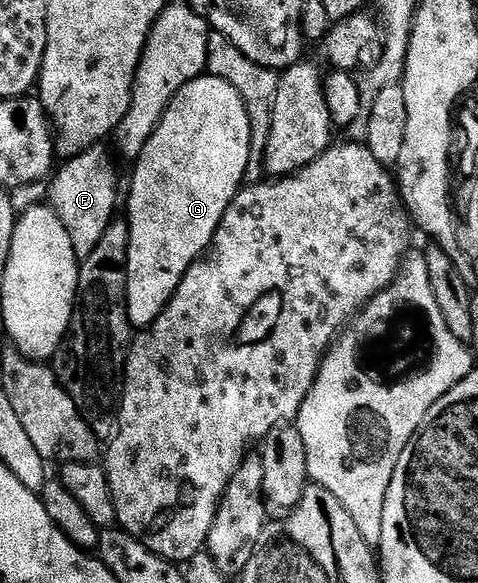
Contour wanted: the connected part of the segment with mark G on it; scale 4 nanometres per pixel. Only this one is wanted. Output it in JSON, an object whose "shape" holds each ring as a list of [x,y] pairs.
{"shape":[[[197,76],[173,96],[161,124],[157,124],[153,136],[149,136],[149,144],[145,144],[141,156],[134,159],[131,191],[125,194],[125,217],[131,237],[127,318],[132,327],[146,328],[157,320],[177,292],[185,272],[213,240],[217,224],[221,224],[221,216],[225,216],[225,208],[229,208],[244,187],[250,147],[249,112],[245,112],[245,100],[241,100],[233,84],[220,78]]]}

